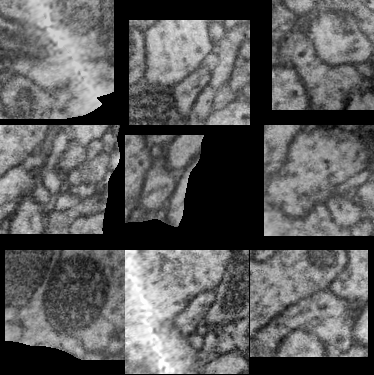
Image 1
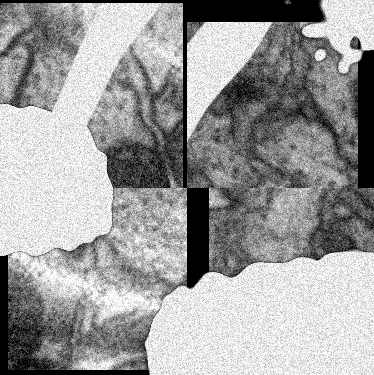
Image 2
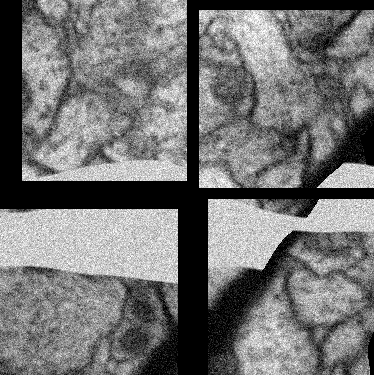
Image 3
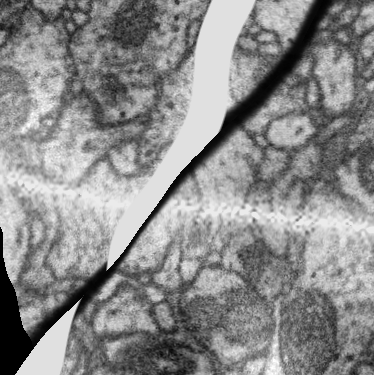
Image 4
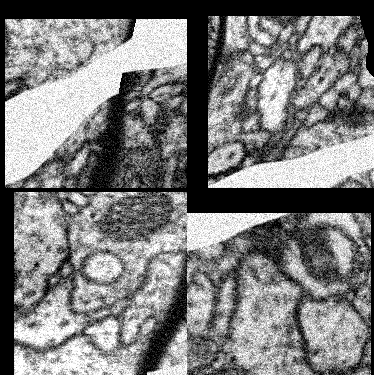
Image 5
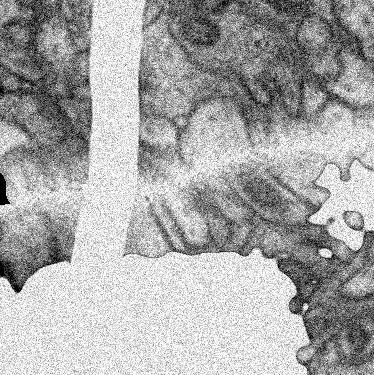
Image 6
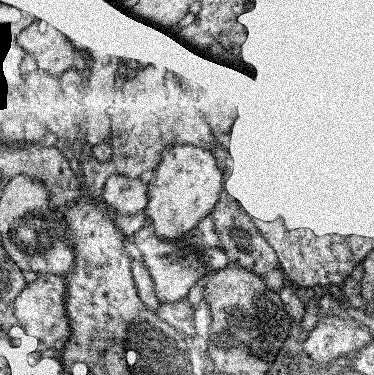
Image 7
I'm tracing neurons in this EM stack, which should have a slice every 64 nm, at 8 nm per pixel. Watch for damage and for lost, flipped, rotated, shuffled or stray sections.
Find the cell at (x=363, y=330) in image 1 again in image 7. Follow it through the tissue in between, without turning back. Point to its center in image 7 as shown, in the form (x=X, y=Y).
(x=130, y=196)

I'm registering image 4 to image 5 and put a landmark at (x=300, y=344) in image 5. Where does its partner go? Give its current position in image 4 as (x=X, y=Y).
(x=373, y=254)

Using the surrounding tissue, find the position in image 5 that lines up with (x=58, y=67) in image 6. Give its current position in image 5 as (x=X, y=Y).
(x=273, y=101)

